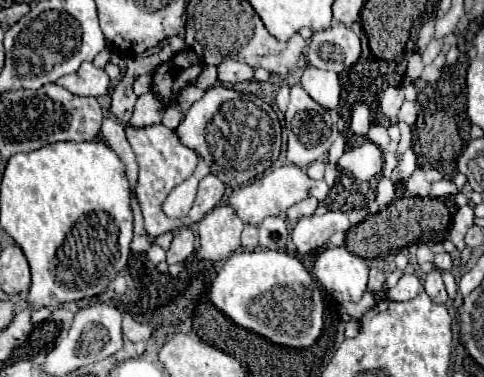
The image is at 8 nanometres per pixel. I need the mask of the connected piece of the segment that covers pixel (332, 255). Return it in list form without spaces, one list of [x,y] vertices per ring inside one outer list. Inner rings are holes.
[[[344,245],[326,247],[314,261],[314,275],[326,293],[338,301],[360,301],[368,289],[368,265]]]

